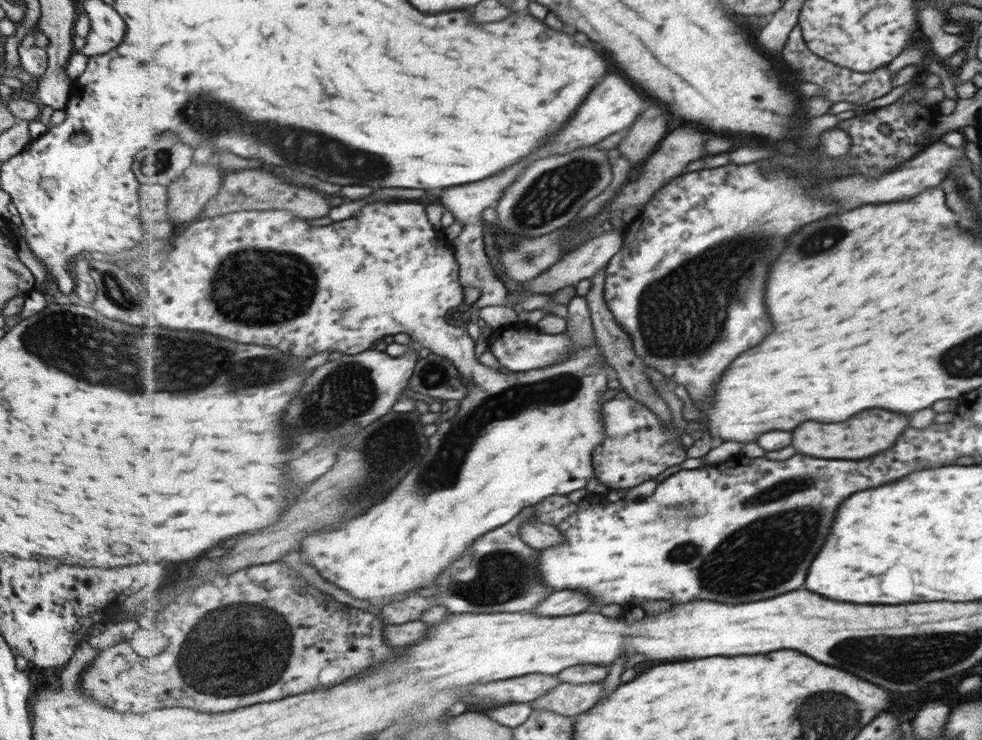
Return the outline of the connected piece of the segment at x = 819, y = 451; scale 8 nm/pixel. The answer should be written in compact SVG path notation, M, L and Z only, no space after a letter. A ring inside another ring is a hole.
M868 410L858 414L858 418L850 418L850 422L838 424L820 424L806 422L794 432L794 446L800 454L808 454L814 458L836 458L836 460L860 460L882 450L888 450L898 434L908 426L908 418L888 412L888 410Z

